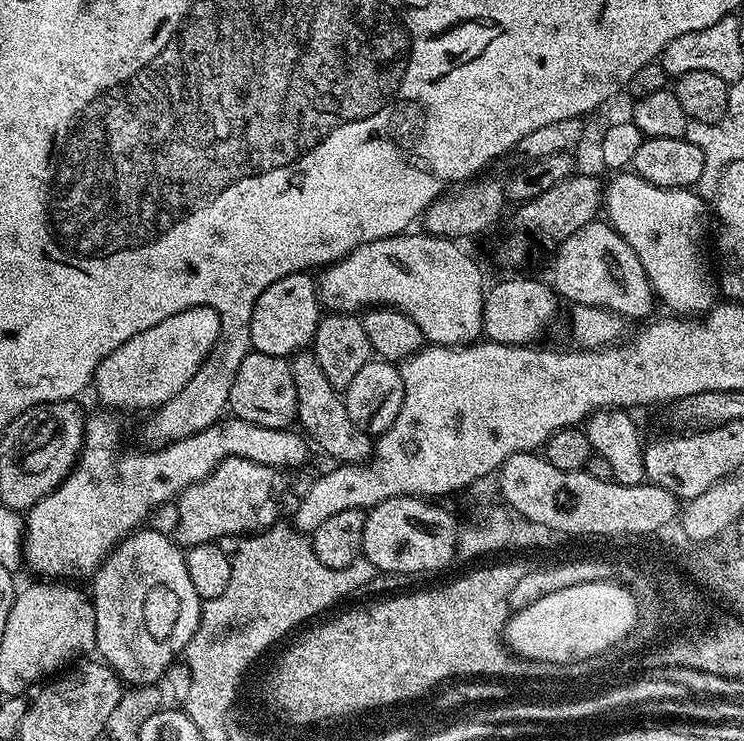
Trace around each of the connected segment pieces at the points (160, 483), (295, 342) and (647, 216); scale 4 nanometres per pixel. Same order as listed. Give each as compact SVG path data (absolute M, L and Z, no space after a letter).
M112 410L99 411L87 413L84 421L84 445L70 475L26 513L23 563L26 568L28 564L30 571L37 572L37 577L47 578L49 581L80 582L78 580L87 581L95 576L100 563L112 553L112 549L124 537L137 531L158 505L175 501L181 494L187 493L189 484L205 480L226 458L237 456L281 470L300 468L308 460L310 444L299 431L292 428L254 426L235 418L221 418L208 429L163 447L144 450L146 452L123 452L120 449L120 420L116 417L119 415Z
M291 272L262 290L250 318L250 342L255 351L288 358L312 344L322 305L317 281L310 277L308 272Z
M628 170L613 176L604 190L607 223L638 254L655 299L681 318L696 318L711 310L718 300L718 280L704 253L705 201L695 191L659 188Z

